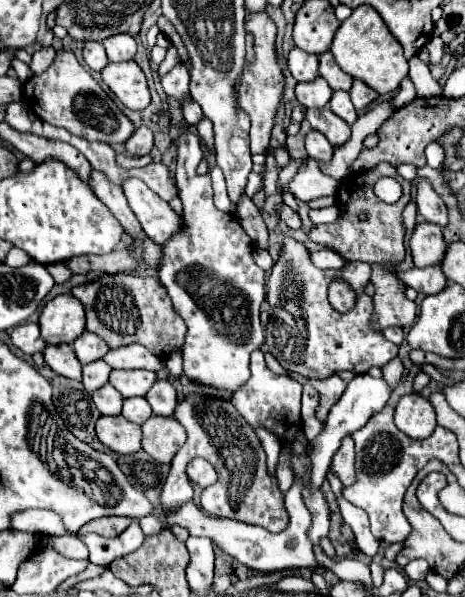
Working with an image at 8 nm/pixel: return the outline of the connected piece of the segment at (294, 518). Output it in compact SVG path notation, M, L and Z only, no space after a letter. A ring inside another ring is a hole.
M293 483L293 487L284 496L284 504L289 514L289 525L281 533L269 533L261 527L247 525L243 521L227 519L227 517L211 517L205 515L201 509L195 507L195 503L185 503L175 515L167 515L169 525L183 525L189 529L191 535L197 537L209 537L221 551L229 553L239 563L255 569L255 571L283 571L291 567L317 567L313 547L307 539L307 527L311 523L311 513L307 511L301 495L299 495L299 483Z

